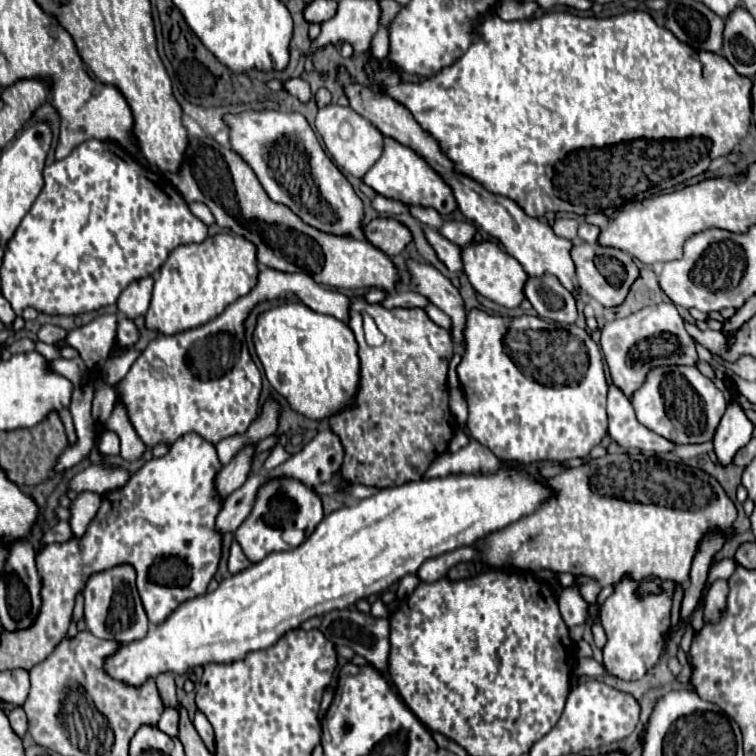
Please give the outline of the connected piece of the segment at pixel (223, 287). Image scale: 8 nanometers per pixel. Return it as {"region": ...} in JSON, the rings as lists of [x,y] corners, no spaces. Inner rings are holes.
{"region":[[[219,233],[203,243],[177,247],[155,275],[153,297],[145,315],[145,327],[163,335],[181,333],[205,325],[221,315],[225,307],[247,295],[257,283],[255,245],[243,237]]]}

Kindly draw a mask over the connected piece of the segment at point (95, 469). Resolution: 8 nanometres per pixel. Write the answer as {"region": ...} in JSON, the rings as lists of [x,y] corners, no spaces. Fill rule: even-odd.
{"region":[[[91,465],[77,473],[69,481],[71,491],[95,491],[99,495],[105,495],[113,489],[119,489],[127,483],[129,471],[123,467],[101,467],[101,465]]]}

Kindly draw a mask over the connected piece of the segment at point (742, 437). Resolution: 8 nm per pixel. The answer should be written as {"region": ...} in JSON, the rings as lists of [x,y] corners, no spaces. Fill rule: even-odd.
{"region":[[[733,399],[713,437],[717,461],[721,465],[731,465],[737,449],[745,447],[751,441],[751,433],[753,433],[751,421],[745,417],[743,409]]]}

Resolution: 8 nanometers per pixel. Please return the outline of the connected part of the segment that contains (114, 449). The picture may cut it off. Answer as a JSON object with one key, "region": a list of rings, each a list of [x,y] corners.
{"region":[[[103,431],[101,437],[99,437],[99,443],[97,443],[97,449],[103,455],[119,455],[119,437],[117,437],[117,433]]]}

